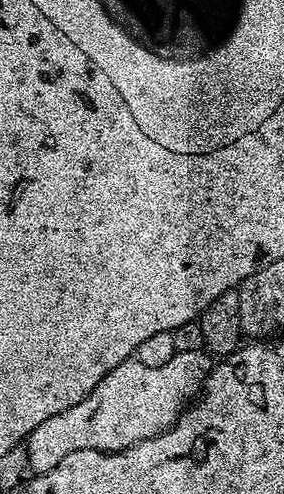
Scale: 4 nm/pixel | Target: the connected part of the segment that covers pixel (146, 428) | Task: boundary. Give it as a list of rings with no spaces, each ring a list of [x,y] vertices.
[[[201,349],[178,351],[167,365],[143,365],[135,357],[125,359],[115,365],[79,405],[71,405],[71,409],[47,417],[43,425],[35,425],[23,444],[29,458],[28,470],[42,475],[55,469],[67,453],[79,449],[122,451],[163,433],[179,418],[187,401],[204,388],[210,366],[210,356]]]

